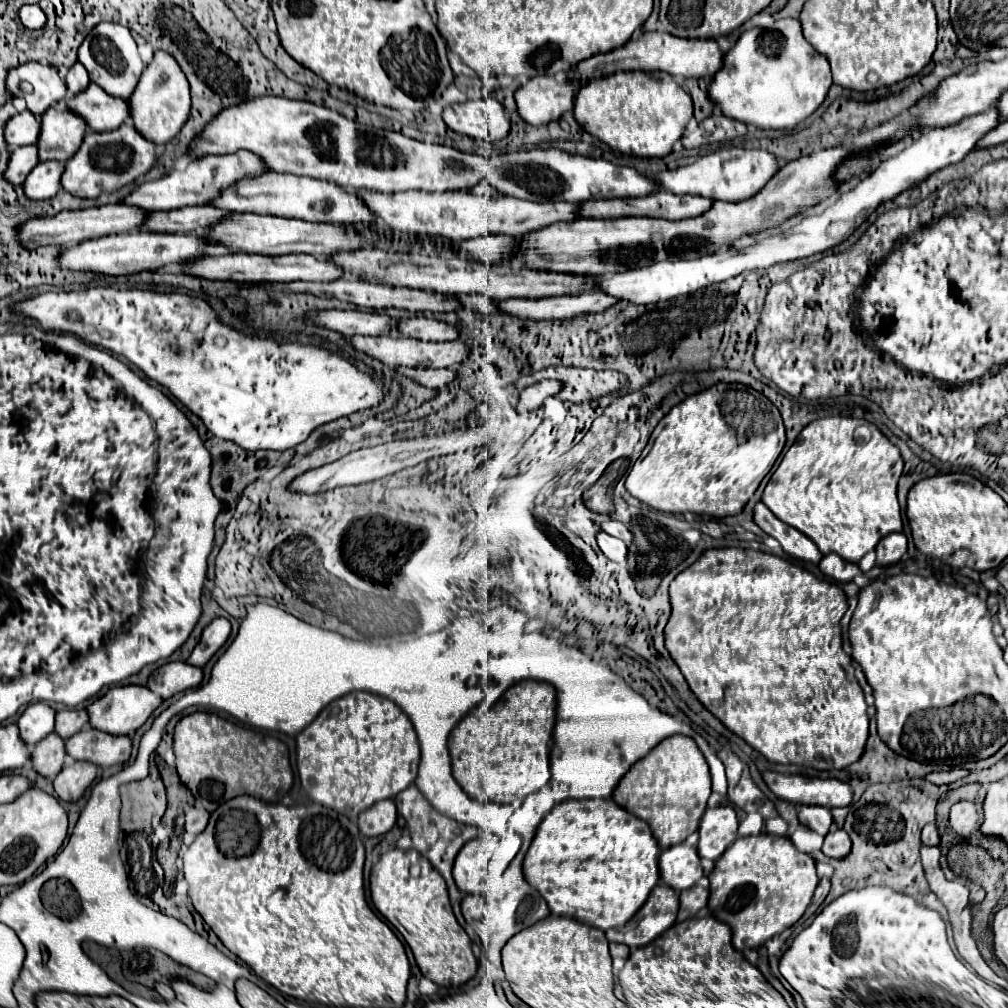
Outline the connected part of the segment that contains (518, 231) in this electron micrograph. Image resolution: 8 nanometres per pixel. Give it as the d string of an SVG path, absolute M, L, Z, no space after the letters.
M359 191L383 225L401 233L429 233L443 235L453 241L477 239L489 233L495 235L525 235L541 227L553 225L557 221L573 221L577 205L575 203L531 203L511 197L481 197L471 193L423 193L423 191L403 191L403 193L367 193Z

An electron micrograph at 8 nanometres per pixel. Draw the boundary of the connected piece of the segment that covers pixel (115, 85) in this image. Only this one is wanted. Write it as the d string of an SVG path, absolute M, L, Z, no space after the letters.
M99 23L93 27L93 31L85 37L85 41L79 47L79 61L85 65L85 69L89 71L89 77L93 83L97 83L99 87L103 87L109 95L115 97L131 97L139 77L145 69L137 43L131 37L131 31L119 23Z

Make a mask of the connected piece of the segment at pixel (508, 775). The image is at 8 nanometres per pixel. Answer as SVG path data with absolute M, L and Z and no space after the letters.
M521 681L509 687L487 713L481 713L481 707L469 711L449 735L453 777L463 791L477 801L495 803L521 803L529 793L539 791L551 779L549 755L555 729L555 707L557 697L553 685L543 681Z

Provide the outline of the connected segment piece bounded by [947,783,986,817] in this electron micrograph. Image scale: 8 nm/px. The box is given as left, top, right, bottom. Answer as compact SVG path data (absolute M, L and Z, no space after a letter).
M970 783L949 791L947 793L947 797L951 799L951 802L953 799L965 799L972 802L977 800L978 809L981 810L979 812L981 813L982 817L983 811L982 808L979 808L982 807L982 803L979 803L979 801L983 800L985 793L986 791L981 784Z

